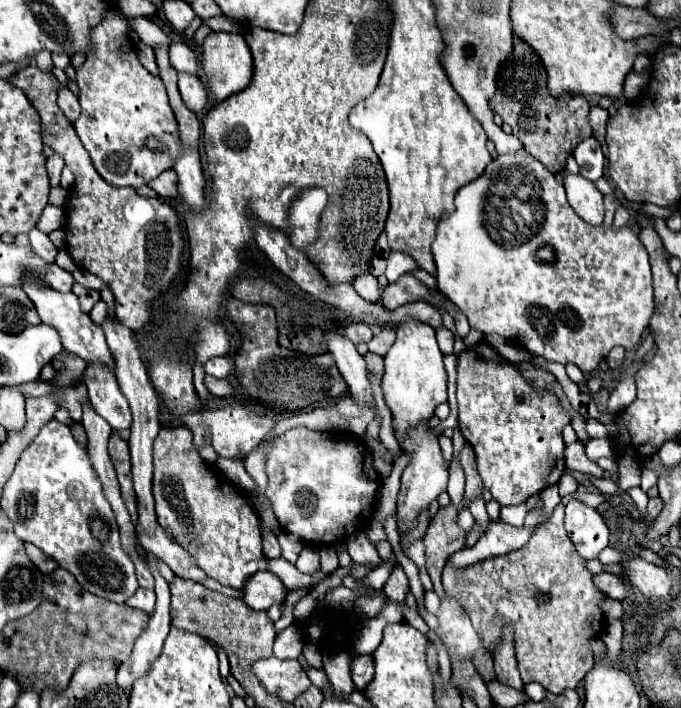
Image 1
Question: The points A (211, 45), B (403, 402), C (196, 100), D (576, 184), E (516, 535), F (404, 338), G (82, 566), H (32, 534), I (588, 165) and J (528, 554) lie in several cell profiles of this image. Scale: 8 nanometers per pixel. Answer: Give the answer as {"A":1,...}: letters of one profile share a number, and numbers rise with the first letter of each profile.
{"A":1,"B":2,"C":3,"D":4,"E":5,"F":2,"G":6,"H":6,"I":7,"J":8}

